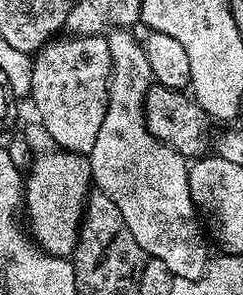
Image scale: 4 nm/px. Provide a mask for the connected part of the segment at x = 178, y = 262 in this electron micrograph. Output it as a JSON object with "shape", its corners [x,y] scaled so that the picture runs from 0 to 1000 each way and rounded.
{"shape":[[[465,98],[440,119],[465,237],[449,247],[449,346],[432,353],[432,393],[399,431],[399,461],[358,525],[374,607],[395,644],[490,695],[490,722],[506,722],[523,776],[539,776],[601,868],[675,885],[687,912],[704,912],[733,946],[811,946],[860,908],[868,824],[794,692],[778,624],[782,556],[765,529],[737,522],[704,492],[663,485],[597,417],[597,322],[634,285],[630,251],[621,220],[605,220],[580,142],[547,112],[531,98]]]}

